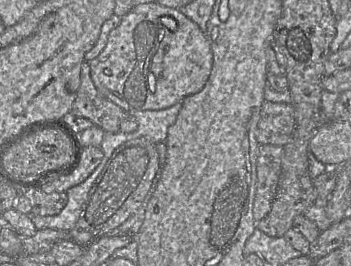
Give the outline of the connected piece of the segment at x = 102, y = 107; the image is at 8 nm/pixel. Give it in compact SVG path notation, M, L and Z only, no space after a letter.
M87 62L82 63L80 86L70 112L74 116L89 119L94 125L109 133L119 132L121 122L129 115L97 90Z

